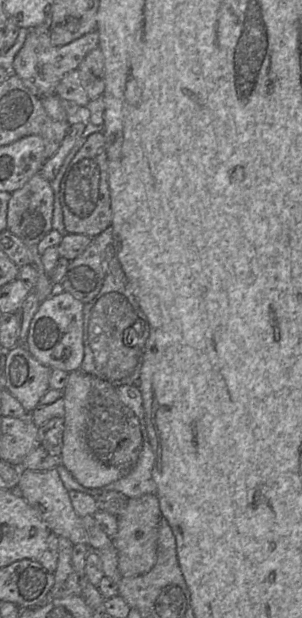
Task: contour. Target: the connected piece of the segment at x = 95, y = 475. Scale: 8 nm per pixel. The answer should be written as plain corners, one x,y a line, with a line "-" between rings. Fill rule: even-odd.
81,369
69,372
64,392
64,429
61,451
61,463
71,473
74,479
86,488
104,487
119,478
129,470
121,470
101,462
91,451
86,439
88,405
92,392
91,375

